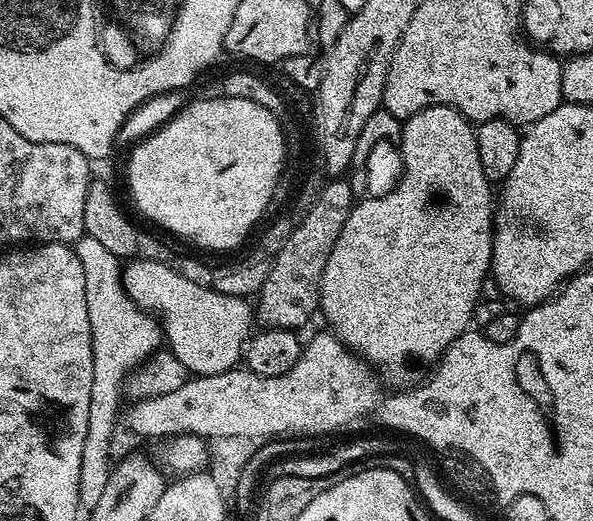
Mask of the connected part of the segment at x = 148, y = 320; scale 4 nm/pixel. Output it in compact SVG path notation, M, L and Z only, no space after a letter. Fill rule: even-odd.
M82 237L74 243L73 249L77 260L81 260L81 269L85 271L85 305L89 308L89 328L93 344L93 392L89 400L89 428L85 432L85 448L81 452L81 480L79 492L83 496L94 496L101 493L109 481L113 457L111 458L111 437L115 434L115 412L119 408L119 397L123 386L128 385L131 375L164 345L165 331L160 319L154 313L142 310L127 294L123 287L123 271L120 259L109 252L97 240Z

